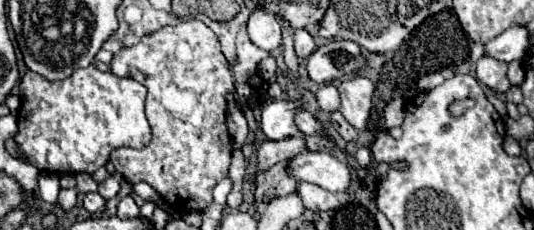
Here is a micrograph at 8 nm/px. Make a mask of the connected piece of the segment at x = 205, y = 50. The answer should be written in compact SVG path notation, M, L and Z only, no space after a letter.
M190 19L174 27L162 27L142 37L132 47L122 47L114 53L110 69L118 77L130 77L148 89L146 117L152 127L152 141L144 149L120 147L110 153L116 171L128 181L146 181L152 185L166 203L176 211L202 211L212 201L212 189L228 177L232 139L226 129L226 95L234 89L226 57L220 51L218 37L202 21Z

